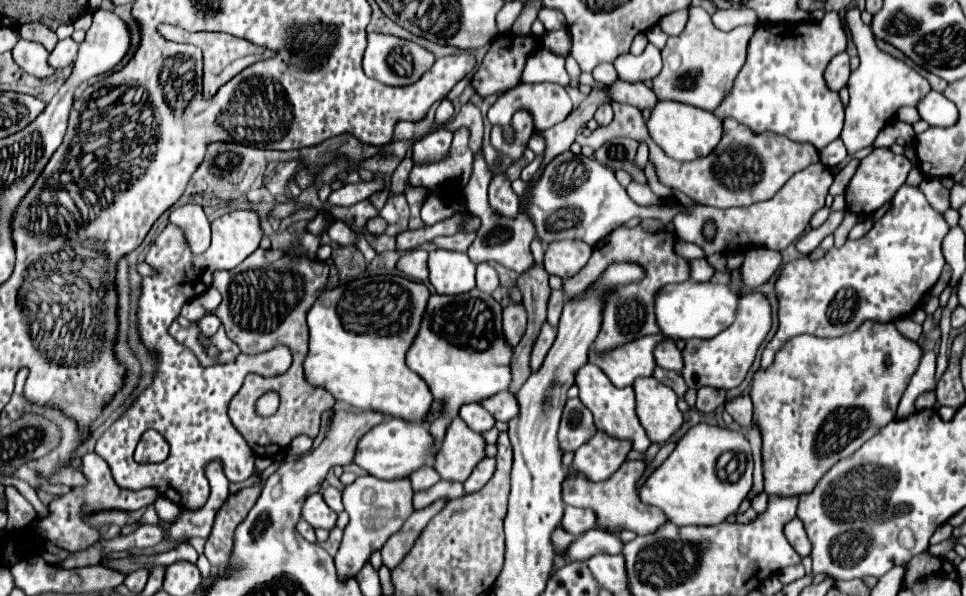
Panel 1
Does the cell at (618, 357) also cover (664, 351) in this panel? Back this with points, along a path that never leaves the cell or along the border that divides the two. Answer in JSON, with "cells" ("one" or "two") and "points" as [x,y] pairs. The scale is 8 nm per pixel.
{"cells":"two","points":[[656,366],[656,362],[653,356],[653,350],[655,349],[655,346],[657,346],[658,341],[663,341],[664,339],[666,339],[666,337]]}

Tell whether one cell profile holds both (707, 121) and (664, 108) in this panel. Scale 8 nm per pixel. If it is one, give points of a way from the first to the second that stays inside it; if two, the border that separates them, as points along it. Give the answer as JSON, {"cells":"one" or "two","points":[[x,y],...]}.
{"cells":"one","points":[[686,124]]}

